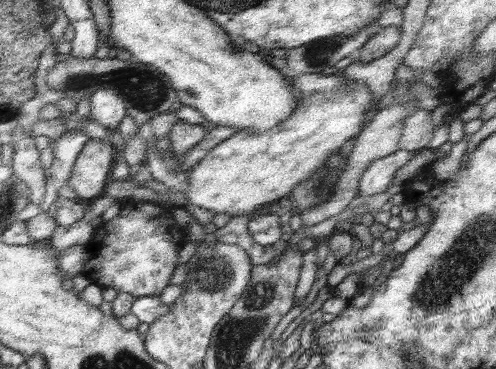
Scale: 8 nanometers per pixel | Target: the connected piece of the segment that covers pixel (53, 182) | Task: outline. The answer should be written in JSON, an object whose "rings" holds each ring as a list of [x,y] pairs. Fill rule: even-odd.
{"rings":[[[67,131],[59,139],[52,141],[54,159],[51,166],[46,169],[47,191],[44,192],[43,200],[38,205],[42,213],[49,212],[52,204],[59,199],[57,191],[65,185],[71,176],[74,162],[78,159],[89,139],[89,136],[82,132]]]}

